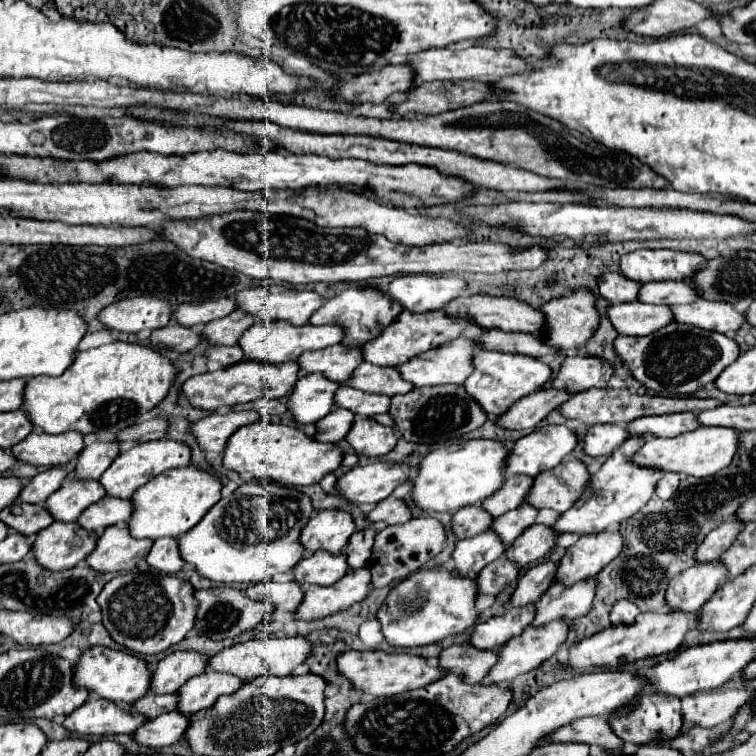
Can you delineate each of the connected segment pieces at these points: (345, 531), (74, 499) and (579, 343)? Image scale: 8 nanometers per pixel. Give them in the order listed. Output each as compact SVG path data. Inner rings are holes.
M329 509L329 511L319 511L307 521L307 525L301 529L299 543L303 545L305 555L313 555L317 551L339 555L353 533L355 533L355 523L351 515L345 511Z
M65 479L47 501L45 509L51 513L55 521L75 521L85 507L97 503L105 493L101 491L101 483L73 483L73 479Z
M575 289L571 295L551 299L541 307L545 315L545 343L559 351L583 347L599 327L599 315L595 309L595 297L589 289Z

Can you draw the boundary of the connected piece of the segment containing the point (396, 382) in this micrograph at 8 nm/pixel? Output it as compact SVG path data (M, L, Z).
M363 361L351 373L351 377L341 385L355 387L355 389L361 389L365 393L387 395L387 397L393 397L393 395L399 395L399 393L405 393L405 391L413 389L413 387L409 387L409 383L405 383L401 379L401 375L397 375L395 367L383 367L381 369L381 367L373 367L367 361Z

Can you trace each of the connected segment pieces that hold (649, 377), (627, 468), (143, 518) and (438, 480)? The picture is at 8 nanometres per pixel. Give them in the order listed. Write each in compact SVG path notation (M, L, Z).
M669 323L645 337L625 337L619 335L613 341L617 357L629 367L633 379L643 383L649 393L661 397L681 397L691 395L699 387L713 383L721 371L737 359L739 345L721 333L701 331L699 327L689 327L683 323Z
M627 439L619 449L613 451L613 455L603 463L603 467L595 475L591 475L589 485L575 501L575 505L569 511L561 513L555 525L551 525L555 533L601 533L607 527L633 517L653 497L657 479L663 473L645 467L633 467L633 463L629 463L629 455L633 455L633 451L643 445L643 441L645 439Z
M193 465L165 471L131 495L133 513L131 519L127 521L127 529L135 539L153 539L153 541L161 537L177 539L179 535L171 533L187 533L189 529L193 529L219 499L221 499L221 483L213 475L199 471Z
M469 439L427 453L413 477L411 499L415 507L435 513L455 513L461 507L483 503L505 481L501 471L505 467L505 455L509 455L509 449L489 439Z

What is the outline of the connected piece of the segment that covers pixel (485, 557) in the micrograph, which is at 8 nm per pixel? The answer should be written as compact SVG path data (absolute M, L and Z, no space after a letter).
M485 531L481 535L475 535L473 539L457 541L451 557L453 557L453 573L475 579L479 571L499 559L505 551L505 545L499 543L497 535L493 531Z

